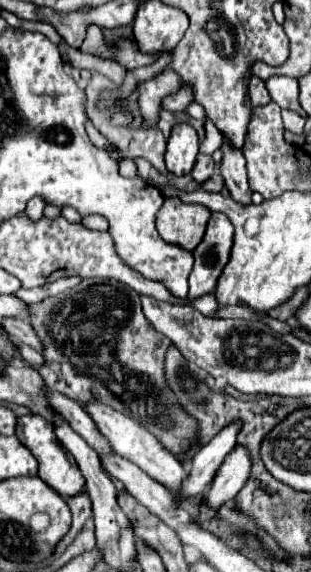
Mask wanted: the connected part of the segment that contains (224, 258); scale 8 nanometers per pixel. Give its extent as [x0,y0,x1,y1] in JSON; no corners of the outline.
[189,213,233,301]

